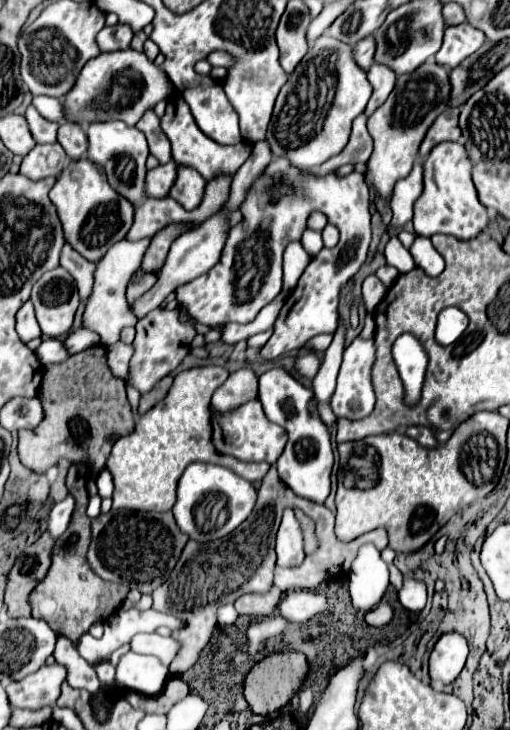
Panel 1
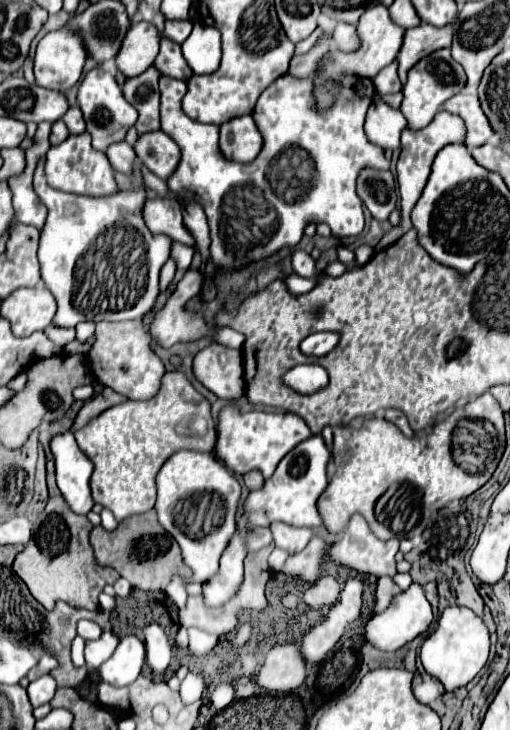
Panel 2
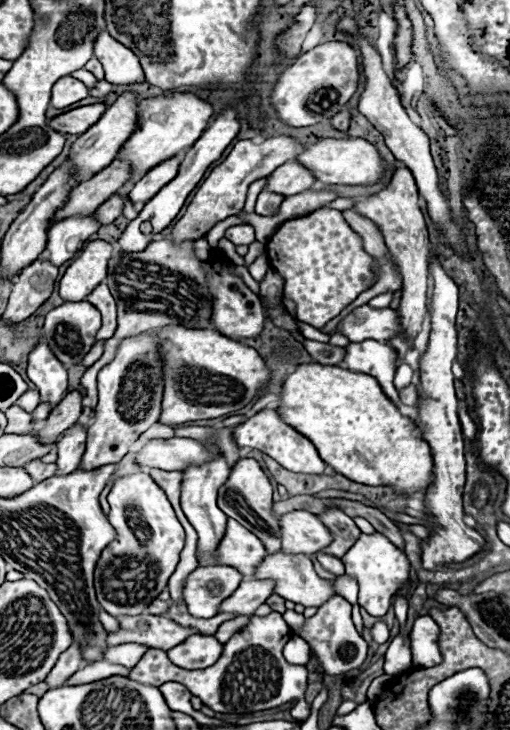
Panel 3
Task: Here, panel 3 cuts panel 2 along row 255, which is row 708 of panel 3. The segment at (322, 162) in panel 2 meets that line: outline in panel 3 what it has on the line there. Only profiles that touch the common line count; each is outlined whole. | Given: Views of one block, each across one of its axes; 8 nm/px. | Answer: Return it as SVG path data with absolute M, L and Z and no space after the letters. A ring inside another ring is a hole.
M272 612L268 616L252 616L250 624L224 644L224 652L216 664L190 672L178 668L176 680L198 696L208 708L222 714L250 714L270 710L286 702L304 700L308 672L304 666L288 664L282 656L282 648L290 636L290 628L282 620L282 614Z

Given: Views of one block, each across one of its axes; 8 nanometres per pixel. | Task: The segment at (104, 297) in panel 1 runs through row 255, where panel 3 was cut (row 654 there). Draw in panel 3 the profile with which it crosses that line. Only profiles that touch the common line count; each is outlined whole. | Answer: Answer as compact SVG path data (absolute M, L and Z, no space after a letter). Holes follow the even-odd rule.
M120 644L120 646L110 646L106 650L106 660L112 662L112 664L122 664L126 668L134 668L134 664L138 664L138 660L146 654L146 646L142 644Z

